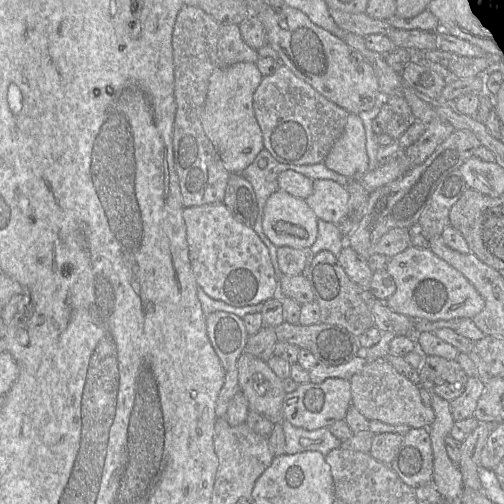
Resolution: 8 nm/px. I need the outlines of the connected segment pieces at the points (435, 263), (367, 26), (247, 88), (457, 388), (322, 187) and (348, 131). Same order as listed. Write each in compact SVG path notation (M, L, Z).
M410 245L391 257L386 271L393 278L396 291L384 302L393 311L414 320L473 319L485 306L484 298L474 285L429 246Z
M329 9L329 13L339 28L362 37L379 33L391 38L392 31L397 29L388 20L372 18L366 12L348 13Z
M240 62L216 70L209 78L201 115L202 128L230 175L246 169L264 149L262 132L253 109L253 96L262 78L256 64L250 62Z
M424 356L419 369L420 387L451 402L465 390L469 376L455 360Z
M316 179L313 183L313 192L305 201L318 219L339 224L348 213L349 198L350 194L346 186L330 179Z
M350 113L344 131L324 160L330 170L348 177L362 177L369 171L364 123L358 113Z

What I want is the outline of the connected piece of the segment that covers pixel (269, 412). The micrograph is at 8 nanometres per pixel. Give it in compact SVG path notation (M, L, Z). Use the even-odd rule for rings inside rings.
M243 352L238 359L239 390L248 401L249 411L256 411L272 423L282 423L283 402L286 396L283 380L263 361L250 353Z

